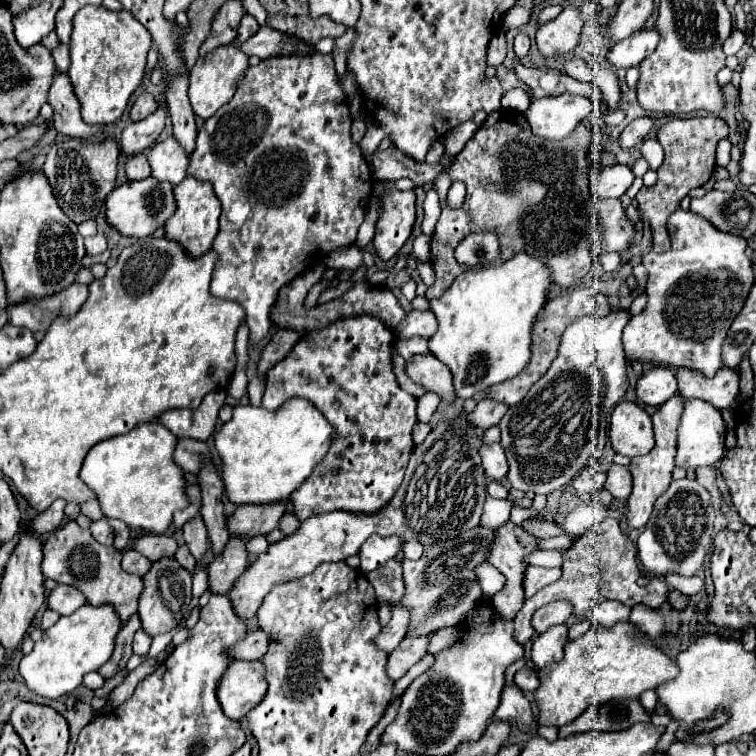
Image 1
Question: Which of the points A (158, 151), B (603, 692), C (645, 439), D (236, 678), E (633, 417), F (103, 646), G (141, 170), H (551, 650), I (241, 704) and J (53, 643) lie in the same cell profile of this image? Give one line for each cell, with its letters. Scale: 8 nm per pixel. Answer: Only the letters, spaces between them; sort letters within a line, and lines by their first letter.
A
B
C E
D I
F J
G
H

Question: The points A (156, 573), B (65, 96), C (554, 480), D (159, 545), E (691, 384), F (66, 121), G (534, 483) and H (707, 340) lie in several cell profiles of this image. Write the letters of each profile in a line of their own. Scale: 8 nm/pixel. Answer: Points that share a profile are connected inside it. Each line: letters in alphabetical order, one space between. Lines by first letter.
A
B F
C G
D
E
H

